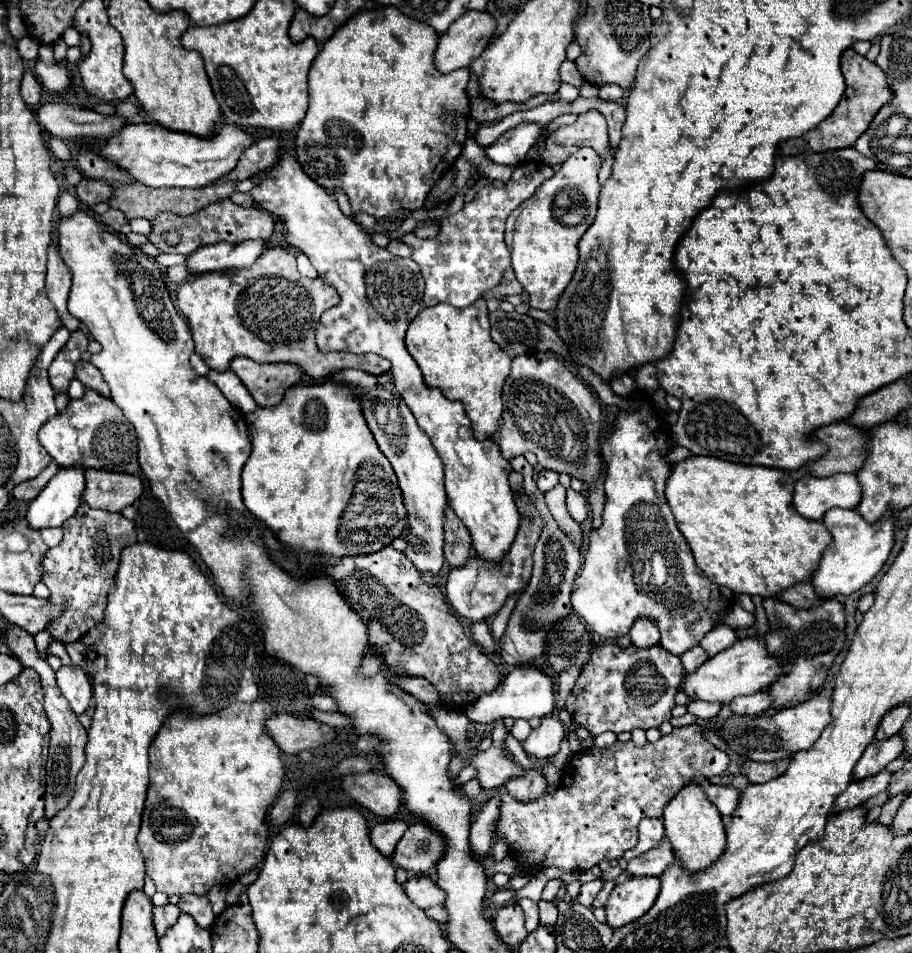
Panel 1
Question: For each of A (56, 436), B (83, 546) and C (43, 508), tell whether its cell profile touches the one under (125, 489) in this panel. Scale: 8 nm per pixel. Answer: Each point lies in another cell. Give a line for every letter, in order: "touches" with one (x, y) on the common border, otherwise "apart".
A: touches (112, 471)
B: touches (99, 508)
C: touches (83, 487)

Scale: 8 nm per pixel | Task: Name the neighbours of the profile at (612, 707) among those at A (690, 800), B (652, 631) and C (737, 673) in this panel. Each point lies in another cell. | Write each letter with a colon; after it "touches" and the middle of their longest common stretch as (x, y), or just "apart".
A: apart
B: touches (645, 647)
C: touches (682, 680)

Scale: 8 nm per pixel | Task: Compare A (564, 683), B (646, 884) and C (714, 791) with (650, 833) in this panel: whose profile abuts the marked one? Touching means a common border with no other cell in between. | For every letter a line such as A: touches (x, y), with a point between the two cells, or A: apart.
A: apart
B: apart
C: apart

